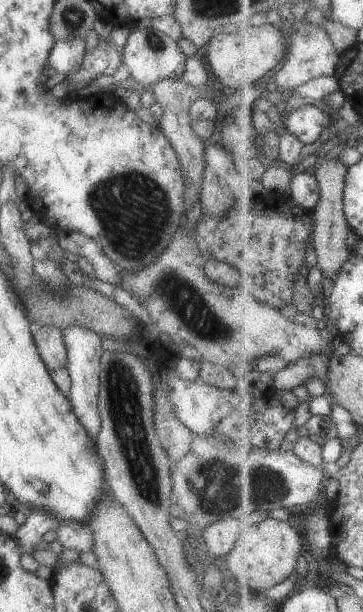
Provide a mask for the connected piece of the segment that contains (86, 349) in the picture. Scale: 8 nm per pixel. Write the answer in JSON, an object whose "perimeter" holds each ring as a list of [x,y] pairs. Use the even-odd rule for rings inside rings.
{"perimeter":[[[70,324],[61,329],[64,336],[64,343],[68,356],[68,374],[72,380],[69,400],[72,404],[73,412],[85,428],[86,435],[89,436],[95,445],[101,428],[101,415],[98,407],[98,392],[100,389],[100,358],[103,354],[102,338],[92,330],[81,325]]]}

